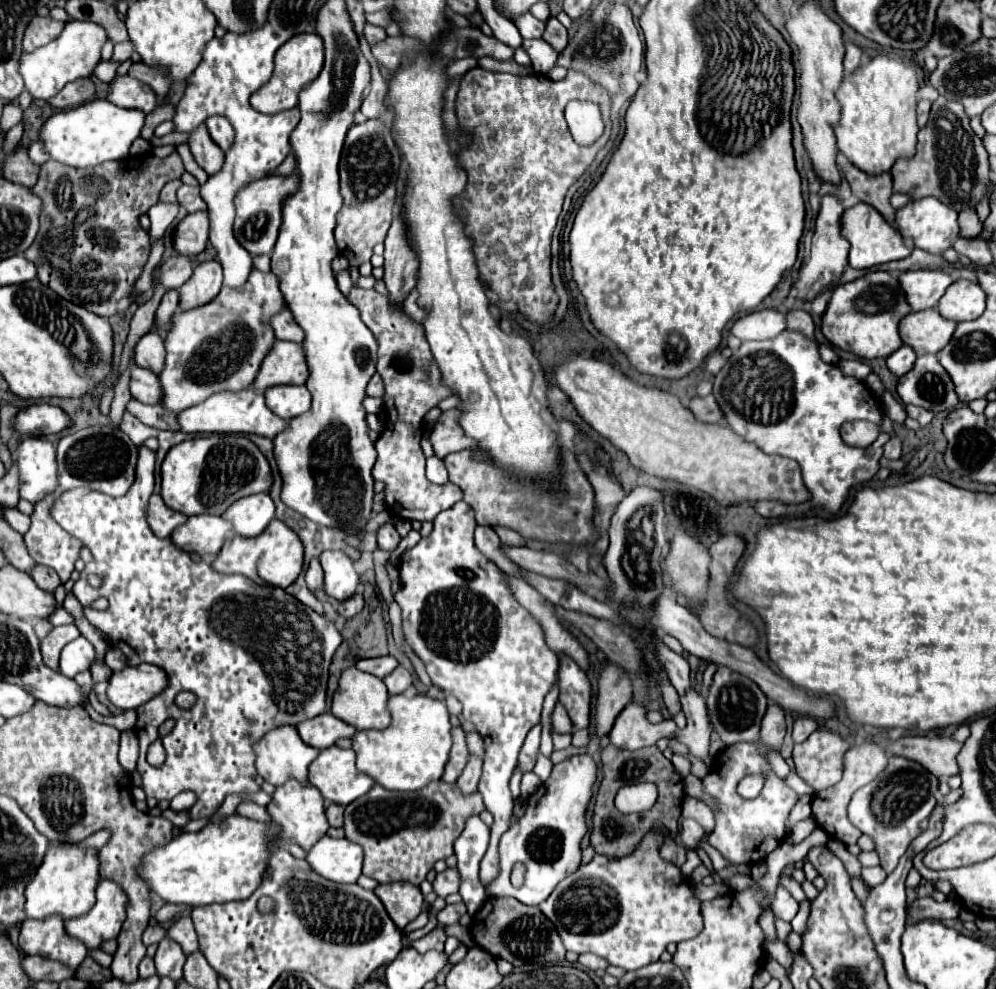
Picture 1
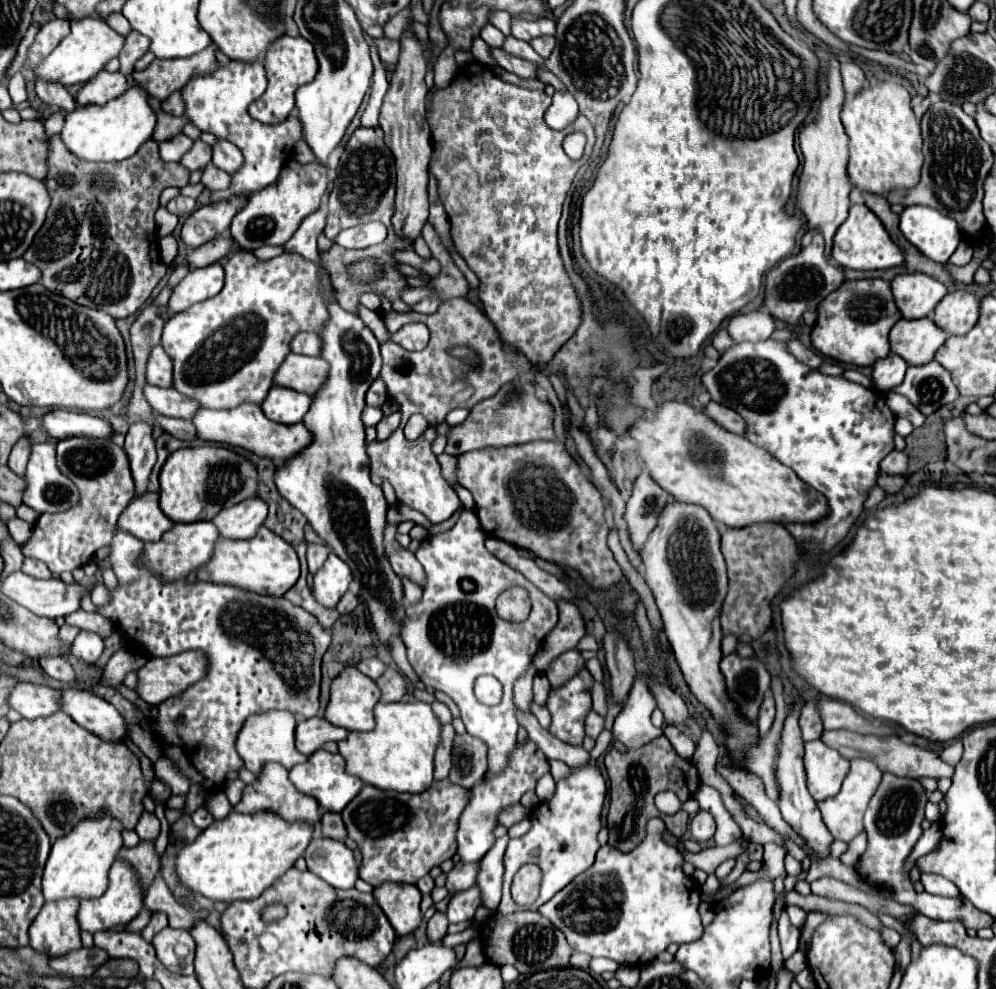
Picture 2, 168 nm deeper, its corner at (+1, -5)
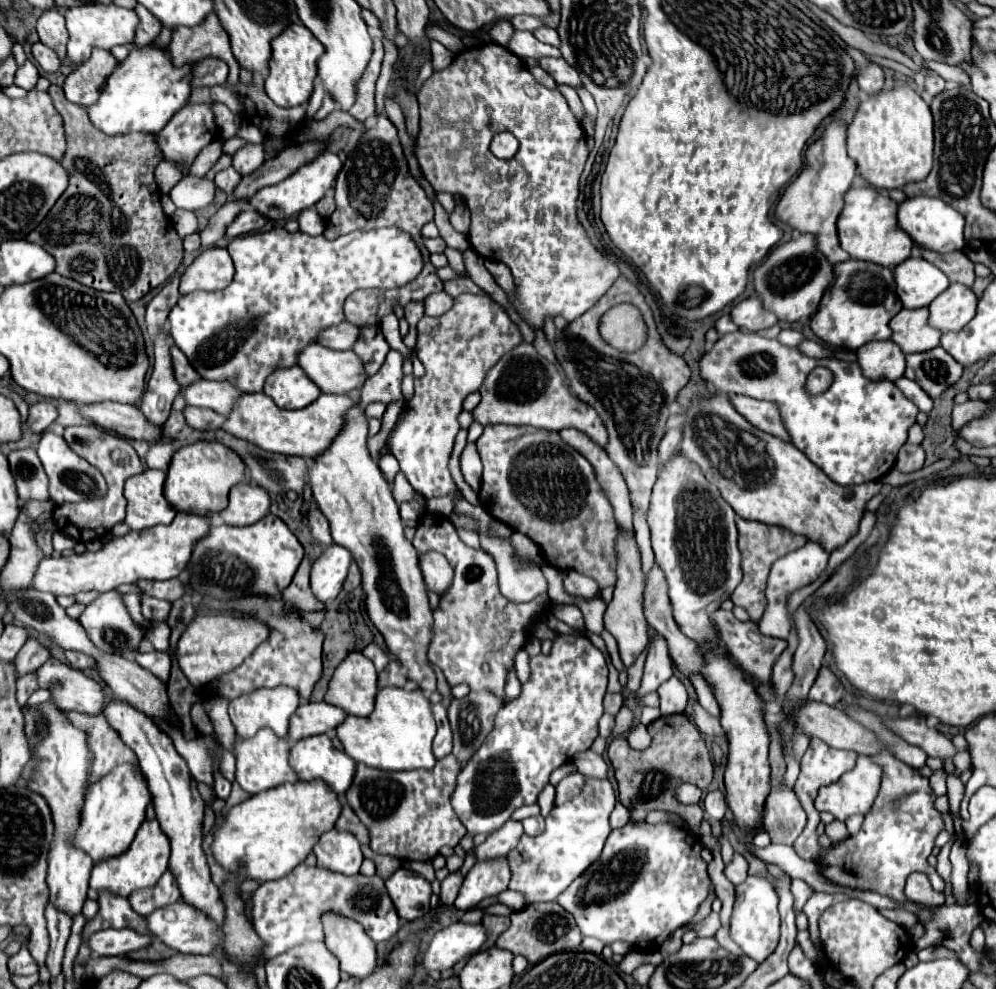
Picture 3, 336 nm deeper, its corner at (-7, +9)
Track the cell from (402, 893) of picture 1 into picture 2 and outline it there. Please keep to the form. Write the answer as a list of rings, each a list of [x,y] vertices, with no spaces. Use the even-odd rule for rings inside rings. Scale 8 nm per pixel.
[[[383,883],[373,891],[373,897],[377,899],[397,935],[407,935],[421,923],[421,893],[415,885]]]

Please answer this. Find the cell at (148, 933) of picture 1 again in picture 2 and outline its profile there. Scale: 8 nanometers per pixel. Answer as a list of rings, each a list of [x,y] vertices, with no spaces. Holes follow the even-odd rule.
[[[157,911],[157,913],[153,913],[149,925],[141,931],[141,937],[143,937],[145,941],[151,941],[151,939],[153,939],[161,929],[165,929],[165,927],[167,927],[167,915],[161,913],[161,911]]]

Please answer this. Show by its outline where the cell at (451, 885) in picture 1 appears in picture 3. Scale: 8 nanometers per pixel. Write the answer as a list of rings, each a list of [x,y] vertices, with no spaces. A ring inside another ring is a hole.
[[[509,819],[501,829],[497,829],[497,833],[489,835],[485,843],[481,843],[479,847],[475,847],[475,855],[477,859],[493,859],[493,857],[501,857],[507,855],[511,849],[517,847],[521,835],[523,835],[523,825],[521,821],[513,821]]]

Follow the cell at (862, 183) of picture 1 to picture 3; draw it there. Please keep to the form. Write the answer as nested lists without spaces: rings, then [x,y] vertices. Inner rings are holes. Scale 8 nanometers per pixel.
[[[921,249],[921,257],[931,261],[935,267],[939,267],[949,279],[951,283],[961,283],[965,287],[971,287],[975,281],[975,271],[973,271],[973,263],[965,253],[931,253]]]

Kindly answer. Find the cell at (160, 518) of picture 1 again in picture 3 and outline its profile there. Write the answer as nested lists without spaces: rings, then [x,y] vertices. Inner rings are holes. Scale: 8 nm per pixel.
[[[145,469],[125,483],[127,517],[131,529],[147,529],[153,525],[169,525],[177,511],[163,497],[165,473],[159,469]]]

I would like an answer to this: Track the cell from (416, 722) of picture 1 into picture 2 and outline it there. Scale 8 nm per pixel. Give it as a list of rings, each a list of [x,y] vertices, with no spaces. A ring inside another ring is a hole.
[[[421,701],[411,703],[377,703],[375,705],[375,729],[369,733],[351,733],[347,739],[339,741],[339,753],[347,761],[347,773],[359,777],[363,783],[379,787],[383,791],[405,791],[405,793],[421,793],[427,791],[433,783],[433,757],[437,745],[441,743],[441,723],[431,711],[431,705]]]

